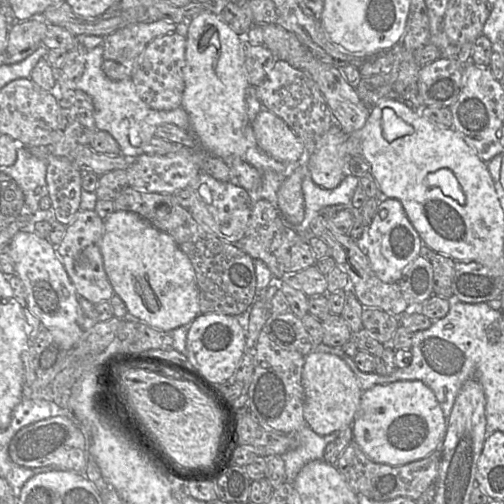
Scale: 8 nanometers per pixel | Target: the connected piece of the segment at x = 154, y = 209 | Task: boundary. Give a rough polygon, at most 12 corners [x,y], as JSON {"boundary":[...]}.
{"boundary":[[127,186],[114,209],[174,239],[195,270],[200,313],[257,298],[254,259],[205,230],[174,194]]}

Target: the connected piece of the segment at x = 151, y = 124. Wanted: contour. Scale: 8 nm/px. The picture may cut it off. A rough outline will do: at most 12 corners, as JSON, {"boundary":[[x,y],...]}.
{"boundary":[[102,45],[87,51],[79,89],[97,129],[130,161],[161,124],[193,135],[182,107],[152,109],[131,78],[109,79]]}

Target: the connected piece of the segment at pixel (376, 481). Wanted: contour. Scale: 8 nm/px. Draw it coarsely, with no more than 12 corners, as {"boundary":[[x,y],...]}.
{"boundary":[[352,440],[336,467],[356,495],[417,501],[442,450],[401,466],[372,461]]}

